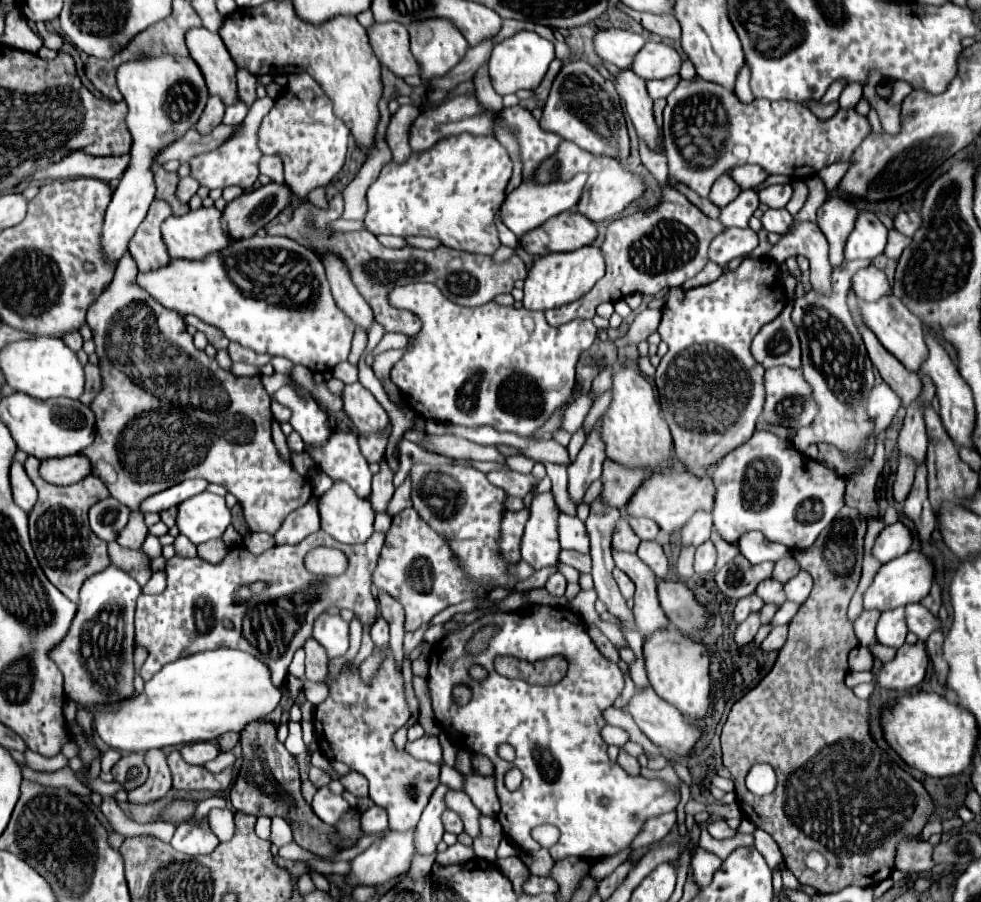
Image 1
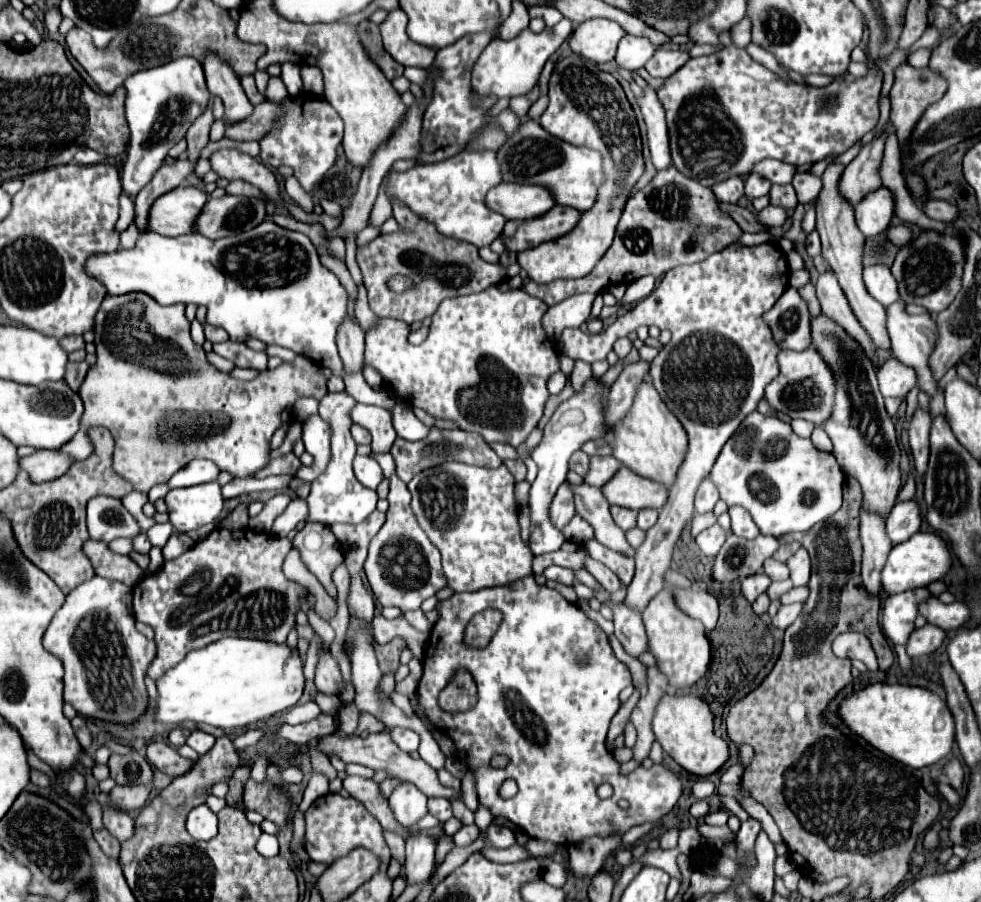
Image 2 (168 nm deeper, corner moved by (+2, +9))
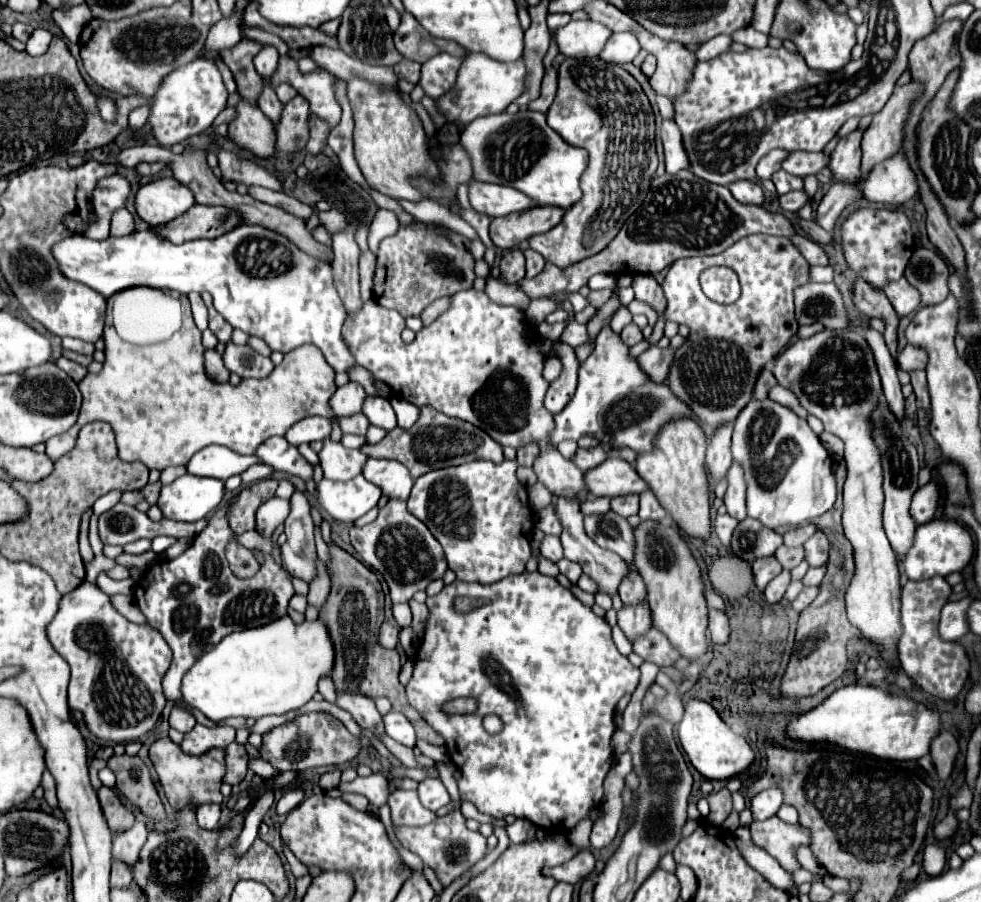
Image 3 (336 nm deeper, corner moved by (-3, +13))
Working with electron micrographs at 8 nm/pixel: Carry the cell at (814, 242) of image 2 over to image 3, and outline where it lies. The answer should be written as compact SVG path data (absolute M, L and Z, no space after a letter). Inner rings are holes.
M831 184L827 194L823 196L819 208L817 208L817 224L823 226L827 232L835 228L835 222L839 220L841 212L853 204L857 198L861 198L861 188L853 188L853 184Z

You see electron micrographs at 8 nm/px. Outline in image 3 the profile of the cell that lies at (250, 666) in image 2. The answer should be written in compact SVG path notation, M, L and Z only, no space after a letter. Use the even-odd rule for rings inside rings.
M289 616L281 620L273 620L261 628L249 628L241 632L233 632L221 640L215 648L205 652L193 668L183 678L183 698L197 710L201 710L207 718L221 722L231 716L243 718L261 718L267 714L287 714L291 710L299 710L317 694L317 682L329 676L333 670L333 640L329 640L329 632L323 620L305 620L295 624Z

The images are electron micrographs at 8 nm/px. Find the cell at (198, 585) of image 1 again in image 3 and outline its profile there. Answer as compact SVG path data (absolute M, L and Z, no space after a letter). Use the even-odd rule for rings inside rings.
M231 498L223 508L219 508L207 522L205 530L199 532L191 546L175 560L163 560L151 566L133 588L133 596L137 600L139 610L147 618L147 624L159 630L173 650L173 662L163 676L165 698L175 702L181 698L181 678L185 672L201 658L207 650L219 644L227 634L235 630L247 630L255 626L263 626L287 614L287 606L291 596L295 594L291 580L287 574L273 562L269 550L273 548L271 540L261 538L257 532L245 532L237 540L245 548L263 548L267 562L261 570L247 580L233 576L227 558L225 546L231 540L233 532L227 522L229 508L235 498ZM237 598L237 600L235 600ZM207 630L207 640L205 640Z

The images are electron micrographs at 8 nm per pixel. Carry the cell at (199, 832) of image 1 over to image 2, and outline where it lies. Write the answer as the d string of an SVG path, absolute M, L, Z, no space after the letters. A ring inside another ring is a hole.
M200 804L190 810L186 830L194 840L212 840L218 832L218 818L206 804Z

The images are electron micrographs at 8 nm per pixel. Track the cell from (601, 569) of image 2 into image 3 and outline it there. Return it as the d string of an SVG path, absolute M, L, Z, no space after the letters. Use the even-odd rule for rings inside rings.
M633 570L627 580L619 586L619 596L623 604L637 604L637 600L645 600L645 584L641 582L641 576Z

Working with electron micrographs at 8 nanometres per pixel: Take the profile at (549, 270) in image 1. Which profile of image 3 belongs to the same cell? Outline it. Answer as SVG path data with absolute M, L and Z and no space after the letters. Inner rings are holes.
M567 58L559 66L559 88L557 96L547 112L547 124L569 144L585 148L589 152L589 166L581 176L583 198L567 208L561 222L545 232L529 238L533 250L537 250L545 260L565 268L577 260L589 258L601 252L621 230L625 220L641 206L645 200L651 180L657 170L657 152L655 152L655 116L649 98L641 90L639 82L621 66L607 64L599 58L593 60L575 60ZM599 112L609 112L609 124Z

